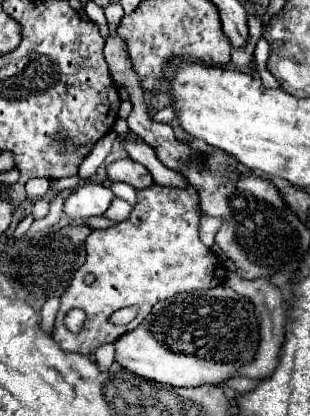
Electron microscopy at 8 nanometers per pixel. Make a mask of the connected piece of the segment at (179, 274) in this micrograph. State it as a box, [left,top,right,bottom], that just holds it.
[54,183,226,355]

